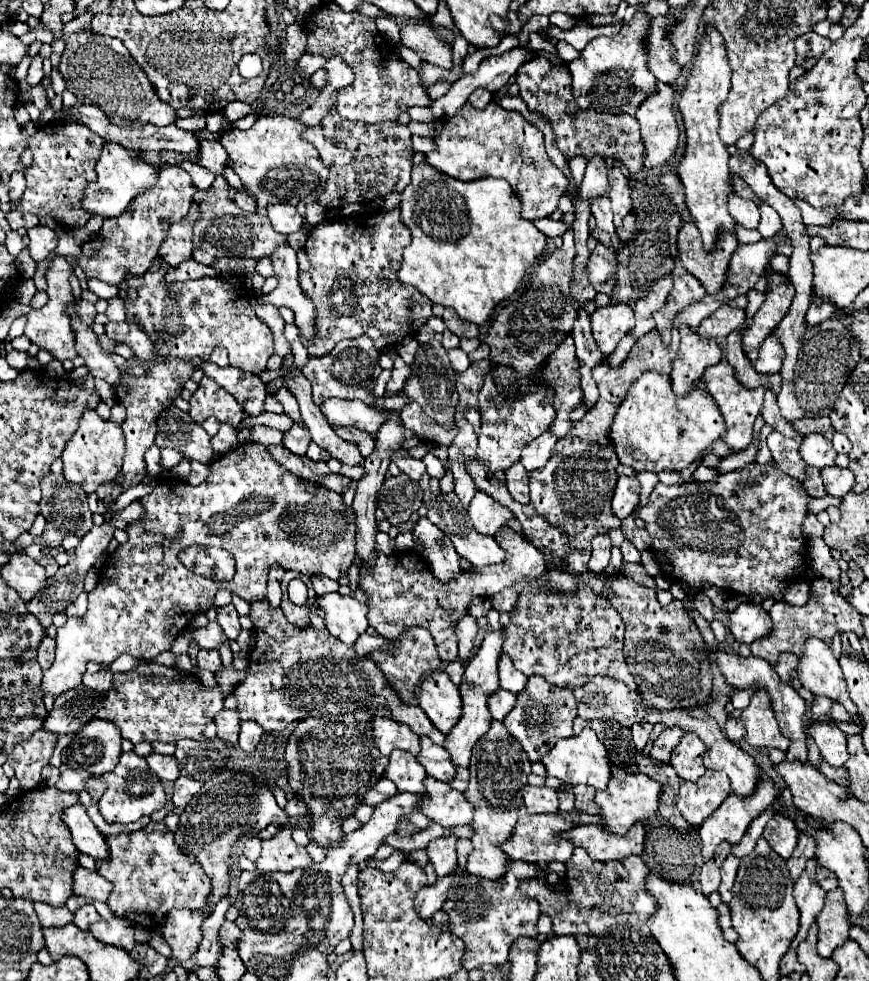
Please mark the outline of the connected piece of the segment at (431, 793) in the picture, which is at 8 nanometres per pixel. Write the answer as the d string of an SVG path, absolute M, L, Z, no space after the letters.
M426 777L424 787L428 791L428 797L422 799L420 809L428 819L444 827L470 825L472 805L460 791L452 789L448 783L442 783L434 777Z

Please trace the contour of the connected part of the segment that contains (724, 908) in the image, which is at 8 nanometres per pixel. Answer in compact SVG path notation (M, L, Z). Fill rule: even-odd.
M718 893L708 895L708 899L710 899L712 907L714 907L714 909L718 911L718 915L720 915L720 927L722 927L722 929L730 929L730 927L732 927L732 925L730 925L730 907L728 907L724 901L720 901Z

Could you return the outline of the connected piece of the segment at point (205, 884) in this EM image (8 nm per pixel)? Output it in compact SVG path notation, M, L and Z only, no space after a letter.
M150 821L146 829L130 835L120 833L106 837L112 857L110 861L96 861L96 871L114 883L114 891L108 897L108 907L118 917L130 919L144 929L156 929L170 909L202 909L210 893L210 879L198 863L190 861L174 845L172 831L164 823Z

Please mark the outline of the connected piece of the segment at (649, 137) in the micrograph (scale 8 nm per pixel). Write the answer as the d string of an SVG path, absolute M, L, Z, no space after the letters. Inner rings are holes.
M658 81L656 87L656 95L648 97L636 111L640 133L646 143L644 165L648 169L668 163L678 149L680 137L680 129L674 117L676 89L662 81Z

